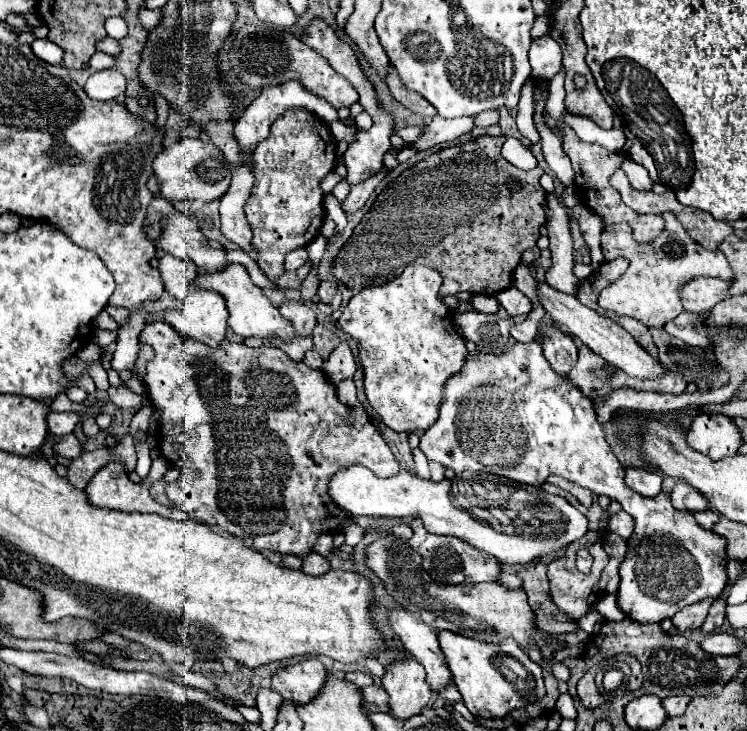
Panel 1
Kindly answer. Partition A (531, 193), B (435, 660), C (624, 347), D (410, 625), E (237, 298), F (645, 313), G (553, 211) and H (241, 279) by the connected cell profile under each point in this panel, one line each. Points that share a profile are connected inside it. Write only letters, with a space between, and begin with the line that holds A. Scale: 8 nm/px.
A
B D
C
E H
F
G

